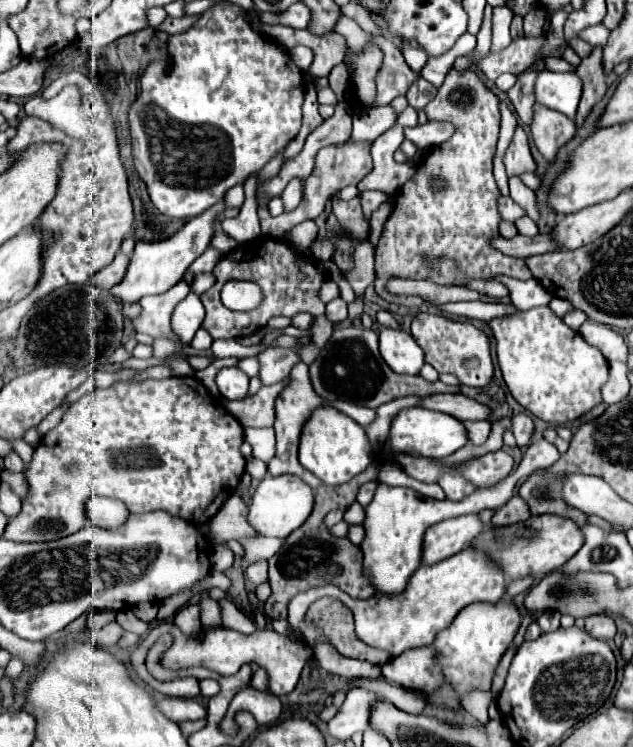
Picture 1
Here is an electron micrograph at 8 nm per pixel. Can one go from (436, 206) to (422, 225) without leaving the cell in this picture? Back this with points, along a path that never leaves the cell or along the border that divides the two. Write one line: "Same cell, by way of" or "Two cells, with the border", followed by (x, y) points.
Same cell, by way of (425, 217)

